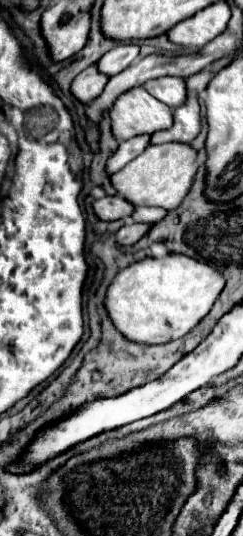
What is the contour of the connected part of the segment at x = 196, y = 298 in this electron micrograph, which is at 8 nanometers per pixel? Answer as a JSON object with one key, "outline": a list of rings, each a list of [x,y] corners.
{"outline":[[[167,254],[163,258],[143,258],[121,270],[107,290],[105,308],[113,324],[133,342],[165,344],[185,336],[193,330],[213,308],[221,290],[225,288],[225,276],[207,260],[197,260],[185,254]]]}

